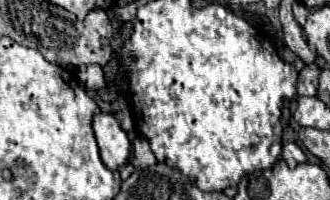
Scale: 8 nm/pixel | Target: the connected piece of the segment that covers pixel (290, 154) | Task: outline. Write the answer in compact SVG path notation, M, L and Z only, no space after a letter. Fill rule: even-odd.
M287 142L287 144L283 144L283 160L287 162L287 166L289 166L289 168L295 168L297 164L305 162L307 158L305 158L303 150L301 150L297 144Z

